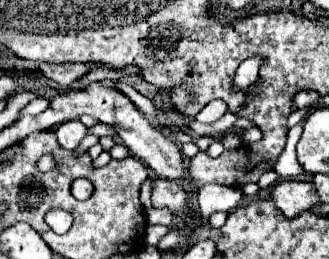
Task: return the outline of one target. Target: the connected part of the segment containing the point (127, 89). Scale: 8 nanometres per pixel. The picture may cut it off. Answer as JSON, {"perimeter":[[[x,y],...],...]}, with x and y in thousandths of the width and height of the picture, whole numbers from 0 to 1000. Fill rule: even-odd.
{"perimeter":[[[353,313],[340,336],[365,344],[389,382],[401,382],[401,390],[419,405],[419,421],[426,421],[450,459],[474,459],[474,421],[468,421],[468,405],[462,405],[456,382],[432,375],[432,367],[426,367],[419,351],[407,351],[395,328],[377,328],[377,320],[365,320],[365,313]]]}

